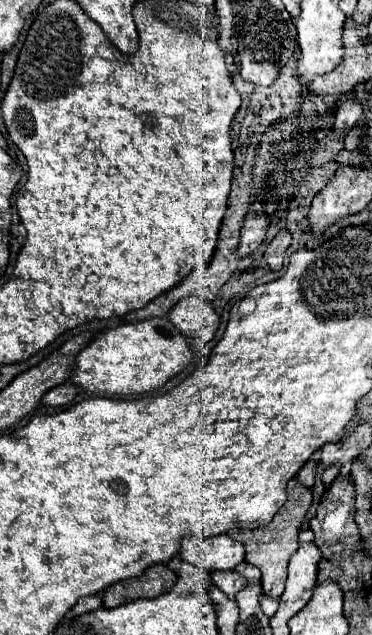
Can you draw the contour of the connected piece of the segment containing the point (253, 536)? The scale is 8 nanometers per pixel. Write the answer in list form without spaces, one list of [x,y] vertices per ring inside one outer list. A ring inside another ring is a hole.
[[[291,480],[287,484],[287,504],[275,514],[275,518],[267,526],[257,528],[257,530],[229,532],[231,538],[239,540],[245,546],[245,560],[261,570],[261,574],[263,574],[261,588],[271,598],[279,598],[283,594],[285,580],[287,580],[287,564],[289,564],[291,554],[295,554],[299,548],[299,528],[301,528],[301,522],[305,518],[305,512],[311,506],[311,502],[313,502],[311,488],[307,488],[299,480]]]

